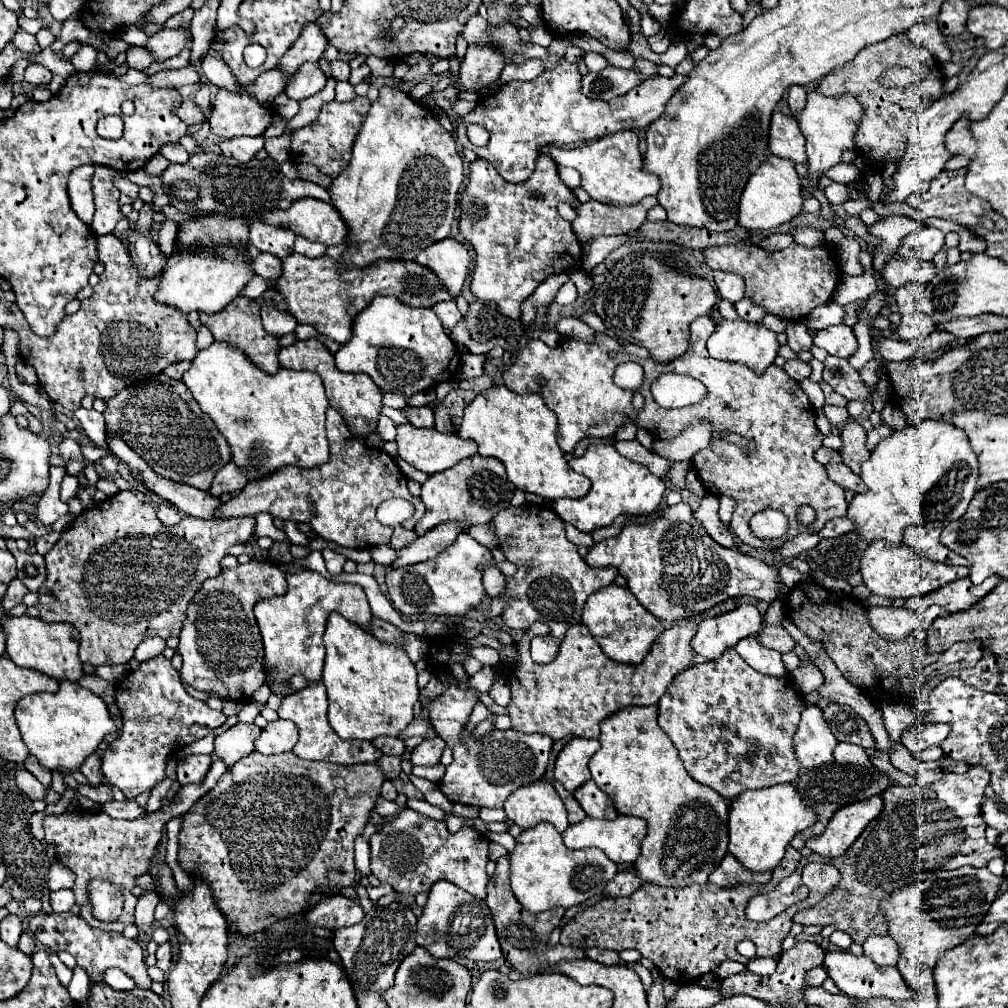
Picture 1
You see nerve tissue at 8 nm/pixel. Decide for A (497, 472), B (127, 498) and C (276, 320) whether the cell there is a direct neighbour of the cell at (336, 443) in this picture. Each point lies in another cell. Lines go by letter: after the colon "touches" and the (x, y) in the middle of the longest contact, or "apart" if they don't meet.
A: touches (423, 513)
B: touches (237, 516)
C: apart

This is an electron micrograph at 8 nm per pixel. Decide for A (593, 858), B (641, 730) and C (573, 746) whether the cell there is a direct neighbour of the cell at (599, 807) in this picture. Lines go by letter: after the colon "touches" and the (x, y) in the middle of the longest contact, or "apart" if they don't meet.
A: apart
B: touches (607, 794)
C: touches (581, 785)

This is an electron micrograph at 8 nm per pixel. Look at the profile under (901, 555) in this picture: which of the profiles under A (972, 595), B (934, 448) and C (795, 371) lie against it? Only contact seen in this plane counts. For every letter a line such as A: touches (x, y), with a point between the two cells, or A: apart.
A: touches (937, 588)
B: touches (886, 540)
C: apart

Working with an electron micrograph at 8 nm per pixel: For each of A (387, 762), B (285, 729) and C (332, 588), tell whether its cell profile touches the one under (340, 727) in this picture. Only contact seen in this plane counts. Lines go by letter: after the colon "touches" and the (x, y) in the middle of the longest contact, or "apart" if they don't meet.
A: apart
B: apart
C: touches (324, 632)

